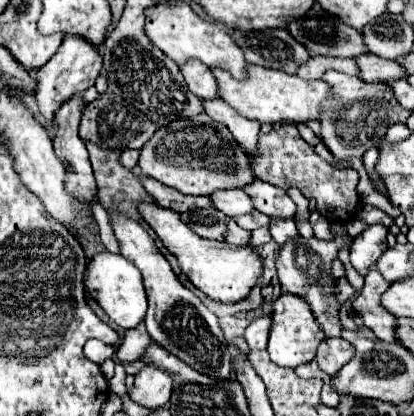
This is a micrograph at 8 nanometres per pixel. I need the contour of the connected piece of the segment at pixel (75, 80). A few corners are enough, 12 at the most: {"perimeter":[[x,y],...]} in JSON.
{"perimeter":[[65,36],[35,72],[35,100],[49,124],[75,94],[95,84],[103,58]]}

